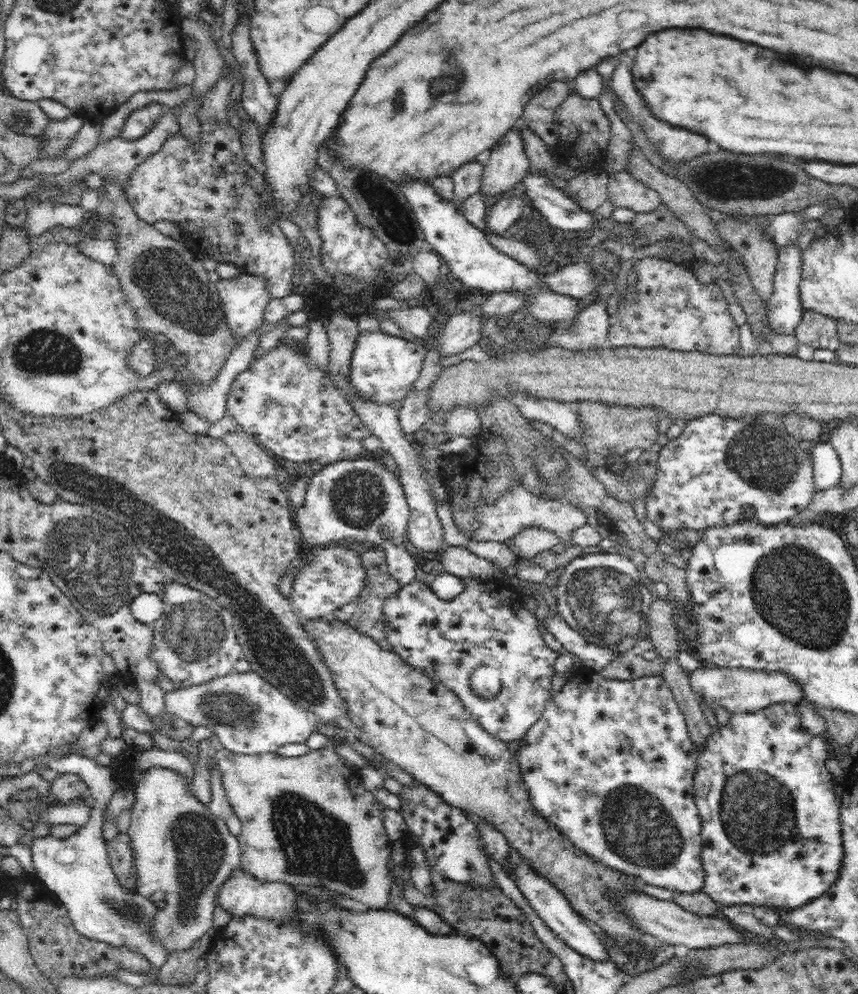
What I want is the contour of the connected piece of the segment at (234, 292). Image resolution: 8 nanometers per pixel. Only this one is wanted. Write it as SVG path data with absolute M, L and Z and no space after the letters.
M240 276L232 280L216 278L216 286L222 296L222 308L228 326L234 330L236 344L244 342L252 330L262 324L264 308L272 300L268 278L264 276Z

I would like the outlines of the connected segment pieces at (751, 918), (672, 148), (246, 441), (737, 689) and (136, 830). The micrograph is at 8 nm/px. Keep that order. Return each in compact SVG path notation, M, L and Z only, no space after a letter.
M674 890L674 902L678 902L684 910L690 910L694 914L716 914L716 910L724 910L726 912L726 918L730 922L736 922L738 926L744 926L752 934L766 938L770 944L776 942L776 940L780 940L774 934L774 928L762 924L758 920L758 916L754 916L754 906L752 904L742 904L742 906L726 908L722 904L716 904L716 900L712 900L704 892L678 892L678 890Z
M618 60L616 64L616 70L612 74L612 88L614 92L618 94L618 98L626 104L626 108L634 114L634 120L638 120L642 124L642 128L648 132L650 140L660 148L660 154L664 154L662 158L670 158L670 160L676 160L676 162L684 162L684 160L690 160L694 156L702 156L702 154L708 154L708 138L702 136L702 134L696 134L692 130L686 130L686 128L676 128L668 122L658 122L658 116L650 112L650 106L646 106L646 98L638 92L638 88L634 86L634 80L632 80L632 72L628 68L628 62L624 60Z
M234 430L234 432L226 432L222 436L222 442L230 446L230 450L244 466L246 474L274 478L276 474L274 460L266 454L266 448L258 446L256 436L250 436L248 432L242 432L242 430Z
M698 668L690 672L690 684L696 694L704 698L704 702L716 710L716 706L722 706L728 710L728 714L750 714L760 712L772 704L792 704L804 700L804 692L800 684L794 684L784 672L754 672L754 670L726 670L726 668Z
M148 768L138 772L134 782L136 804L130 822L130 838L136 854L136 870L138 870L138 892L158 904L158 916L152 924L154 932L164 940L164 944L176 952L194 946L202 934L214 926L214 910L216 910L216 894L218 888L228 880L230 872L236 866L242 866L242 848L238 836L234 836L226 822L212 814L208 806L198 802L190 794L188 780L170 768Z

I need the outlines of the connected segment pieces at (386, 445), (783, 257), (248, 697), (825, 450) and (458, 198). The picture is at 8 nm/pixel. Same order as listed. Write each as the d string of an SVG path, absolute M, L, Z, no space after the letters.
M358 398L356 400L356 412L360 414L362 422L372 430L374 436L378 436L382 440L382 450L390 452L392 458L396 460L398 468L400 468L400 484L404 488L404 494L408 498L408 504L410 504L410 524L408 524L408 540L420 548L422 552L434 552L438 554L442 548L446 548L446 544L442 542L442 524L440 524L440 516L438 512L434 510L434 504L432 504L432 498L430 498L430 480L422 476L422 458L420 458L420 450L418 450L418 444L410 444L406 440L406 432L400 424L400 410L392 408L392 406L378 406L378 404L372 404L372 402L366 402L364 398Z
M798 240L790 246L784 246L778 250L778 270L774 276L774 290L768 298L768 328L778 336L794 336L796 328L800 326L804 318L804 304L800 298L800 282L802 282L802 262L804 262L804 250L800 250Z
M234 670L226 678L216 678L216 682L166 692L166 712L178 716L180 722L190 724L192 728L212 728L228 752L242 756L276 754L282 746L306 744L308 738L318 732L308 720L308 712L300 712L292 700L274 688L274 684L268 684L252 670L242 674Z
M822 442L822 444L812 444L810 448L810 454L812 454L812 462L814 462L814 472L816 472L816 488L820 492L828 490L830 486L840 484L840 476L842 476L842 460L840 460L840 454L836 452L836 448L828 442Z
M478 160L470 162L468 166L462 166L460 170L456 170L450 178L454 180L454 200L452 200L452 204L458 212L462 212L464 202L480 192L482 164L478 164Z

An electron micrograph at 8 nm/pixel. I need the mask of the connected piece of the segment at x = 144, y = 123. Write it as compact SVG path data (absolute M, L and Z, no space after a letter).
M150 104L150 106L142 106L142 108L136 108L130 112L130 116L124 120L124 126L120 130L120 138L122 140L138 140L142 138L154 124L158 118L162 118L164 114L164 106L162 104Z

